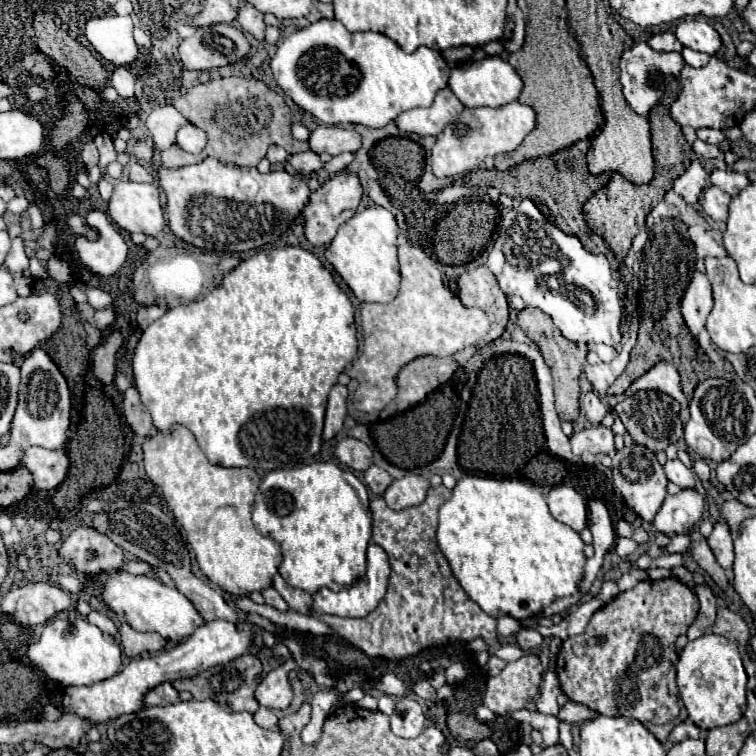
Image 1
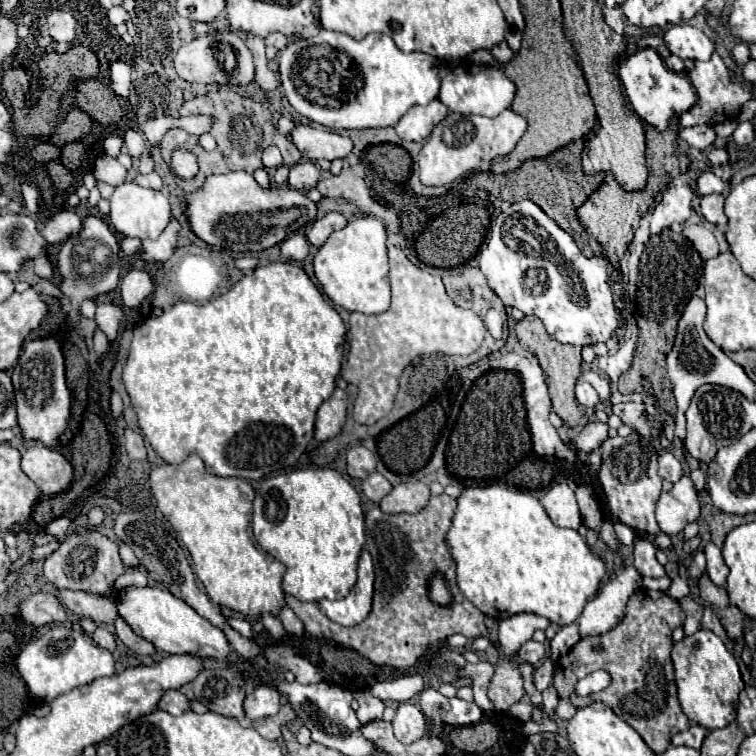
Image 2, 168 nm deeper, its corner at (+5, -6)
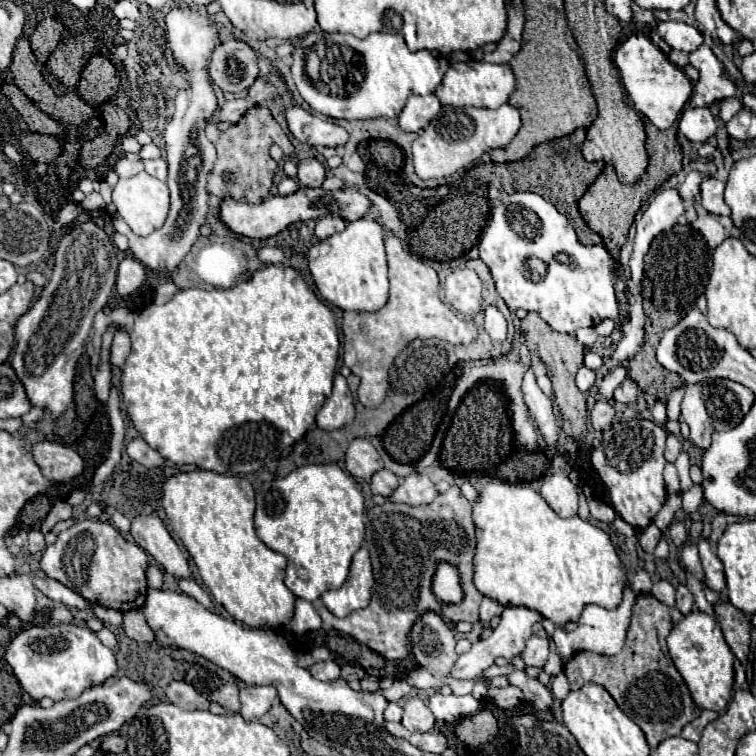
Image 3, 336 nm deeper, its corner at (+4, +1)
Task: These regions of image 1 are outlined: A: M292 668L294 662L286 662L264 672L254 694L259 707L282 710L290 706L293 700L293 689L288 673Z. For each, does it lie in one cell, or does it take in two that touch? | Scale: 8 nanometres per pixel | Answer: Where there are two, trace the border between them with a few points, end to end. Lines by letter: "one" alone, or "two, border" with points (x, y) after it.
A: one

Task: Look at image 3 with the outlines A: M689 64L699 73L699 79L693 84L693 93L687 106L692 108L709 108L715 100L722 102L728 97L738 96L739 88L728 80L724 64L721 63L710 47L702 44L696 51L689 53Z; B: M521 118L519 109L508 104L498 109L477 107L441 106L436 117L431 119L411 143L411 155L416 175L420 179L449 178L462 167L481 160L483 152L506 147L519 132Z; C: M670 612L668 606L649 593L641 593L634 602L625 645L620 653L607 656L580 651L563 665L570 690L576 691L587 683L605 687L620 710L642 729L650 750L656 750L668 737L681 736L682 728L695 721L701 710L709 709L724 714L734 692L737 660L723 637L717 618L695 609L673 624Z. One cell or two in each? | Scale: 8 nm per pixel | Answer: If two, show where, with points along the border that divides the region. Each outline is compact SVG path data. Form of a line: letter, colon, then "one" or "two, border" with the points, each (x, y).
A: one
B: one
C: two, border (673, 624), (665, 638), (668, 654), (683, 679), (693, 702), (700, 710)

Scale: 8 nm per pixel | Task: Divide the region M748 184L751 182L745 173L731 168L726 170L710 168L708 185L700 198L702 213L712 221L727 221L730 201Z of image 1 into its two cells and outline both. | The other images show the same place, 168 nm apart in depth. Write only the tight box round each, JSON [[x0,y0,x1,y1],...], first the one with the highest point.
[[708,168,751,196],[700,184,732,221]]

